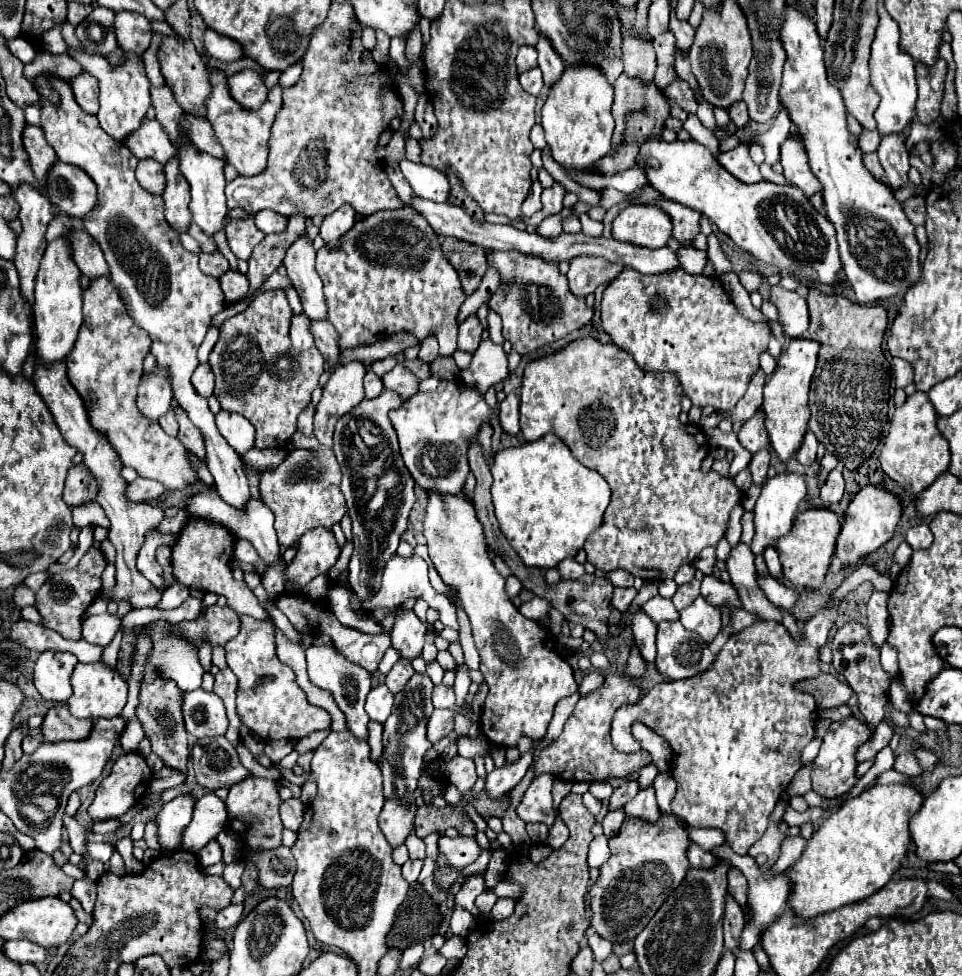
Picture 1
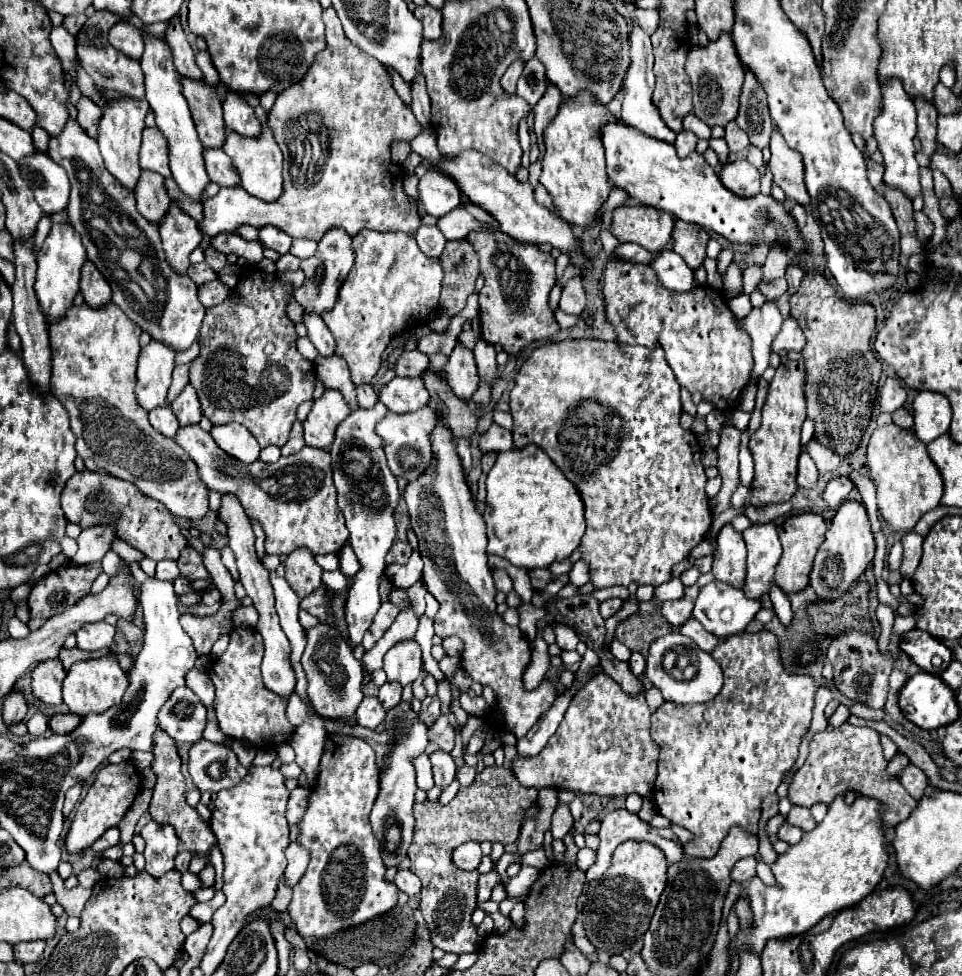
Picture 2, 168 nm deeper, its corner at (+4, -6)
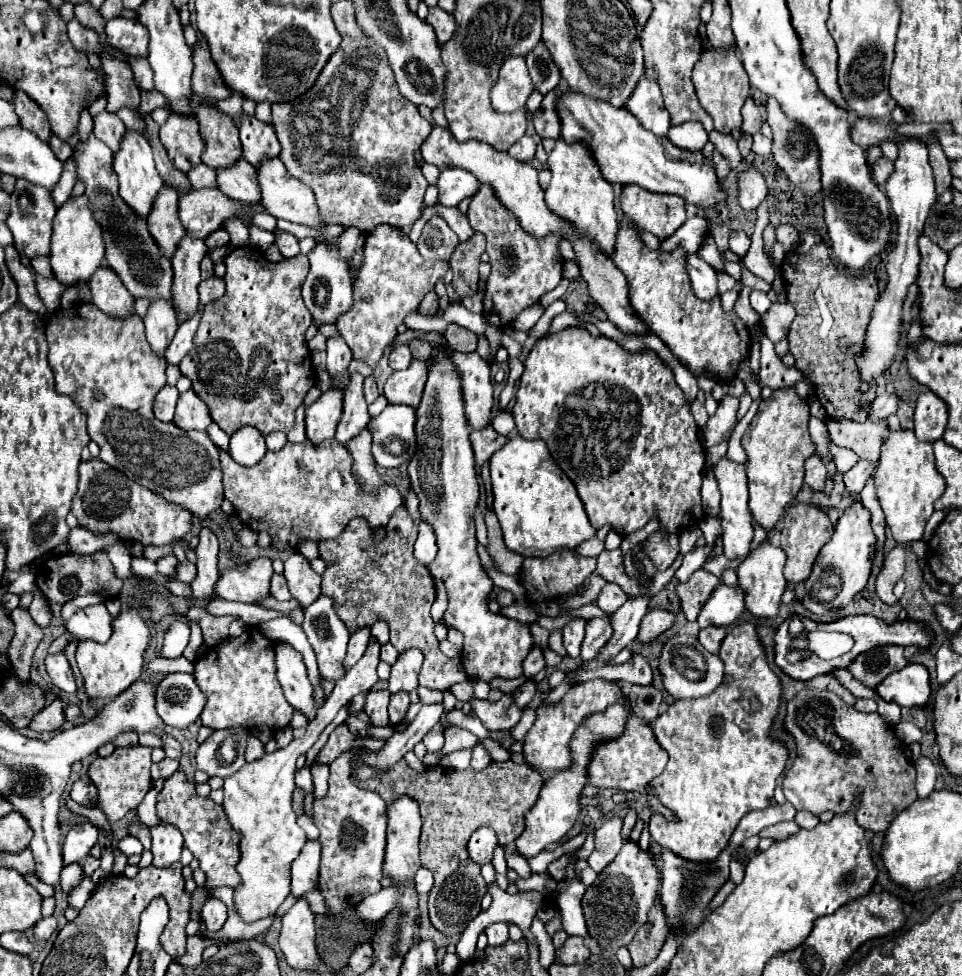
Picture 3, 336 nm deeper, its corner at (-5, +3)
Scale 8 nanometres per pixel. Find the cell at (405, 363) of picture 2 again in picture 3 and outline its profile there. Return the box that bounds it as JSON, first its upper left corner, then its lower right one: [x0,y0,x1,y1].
[388,346,412,370]

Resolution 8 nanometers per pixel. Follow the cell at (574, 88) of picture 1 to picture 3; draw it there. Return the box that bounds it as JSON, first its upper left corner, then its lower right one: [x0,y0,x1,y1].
[546,138,618,256]

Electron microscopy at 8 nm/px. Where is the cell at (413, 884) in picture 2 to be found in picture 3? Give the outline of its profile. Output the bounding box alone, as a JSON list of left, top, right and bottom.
[414,868,434,894]

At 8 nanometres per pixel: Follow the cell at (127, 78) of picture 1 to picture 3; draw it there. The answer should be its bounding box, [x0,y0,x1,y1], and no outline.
[114,130,164,216]

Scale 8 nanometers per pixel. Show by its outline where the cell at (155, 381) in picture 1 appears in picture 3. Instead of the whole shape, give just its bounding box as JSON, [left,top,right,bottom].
[144,300,178,360]

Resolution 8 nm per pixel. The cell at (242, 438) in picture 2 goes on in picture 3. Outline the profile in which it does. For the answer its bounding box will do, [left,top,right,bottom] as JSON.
[230,426,266,466]

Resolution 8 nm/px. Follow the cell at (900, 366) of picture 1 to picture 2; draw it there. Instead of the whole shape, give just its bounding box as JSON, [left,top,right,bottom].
[879,377,907,413]

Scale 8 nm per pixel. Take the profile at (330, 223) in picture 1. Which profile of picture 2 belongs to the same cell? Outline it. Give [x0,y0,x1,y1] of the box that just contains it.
[295,229,355,315]

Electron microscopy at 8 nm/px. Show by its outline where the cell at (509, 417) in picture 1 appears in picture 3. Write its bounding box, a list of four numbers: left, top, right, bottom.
[470,424,508,464]

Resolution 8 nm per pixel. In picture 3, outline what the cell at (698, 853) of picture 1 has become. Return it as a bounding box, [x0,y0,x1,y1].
[588,816,624,872]

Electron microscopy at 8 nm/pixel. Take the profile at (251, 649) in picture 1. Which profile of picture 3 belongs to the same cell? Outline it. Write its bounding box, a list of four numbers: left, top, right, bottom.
[194,626,294,732]

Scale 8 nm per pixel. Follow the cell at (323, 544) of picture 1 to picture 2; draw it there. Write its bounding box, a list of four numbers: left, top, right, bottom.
[285,549,323,599]

